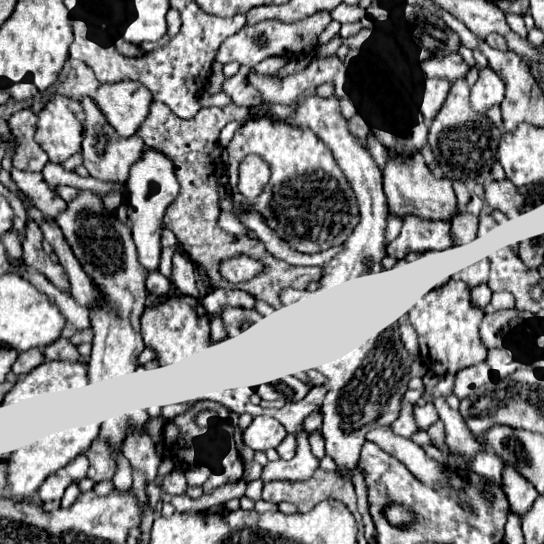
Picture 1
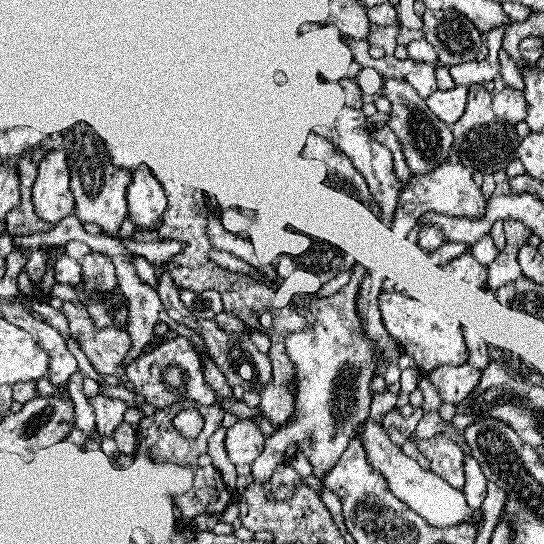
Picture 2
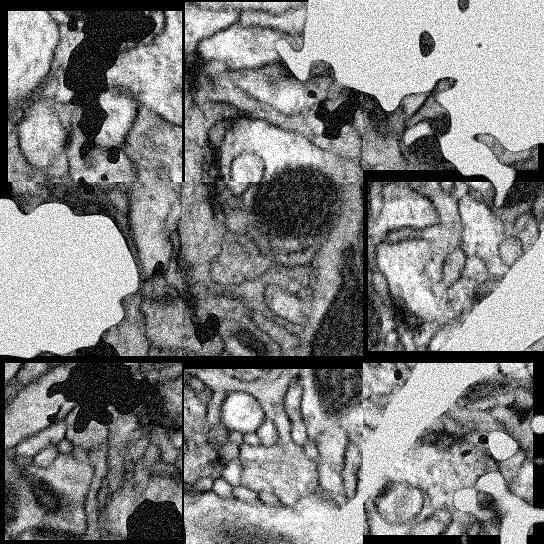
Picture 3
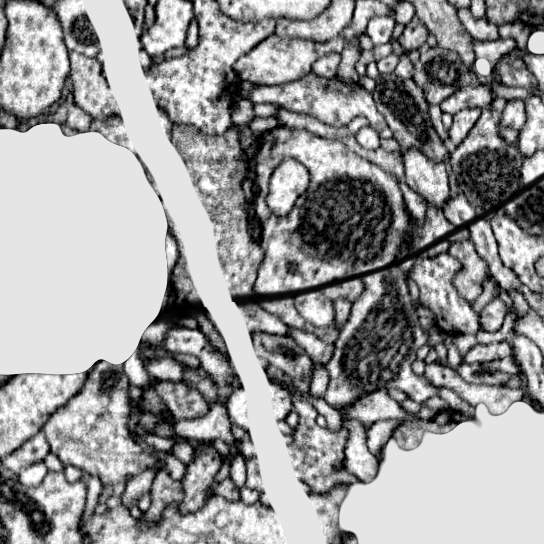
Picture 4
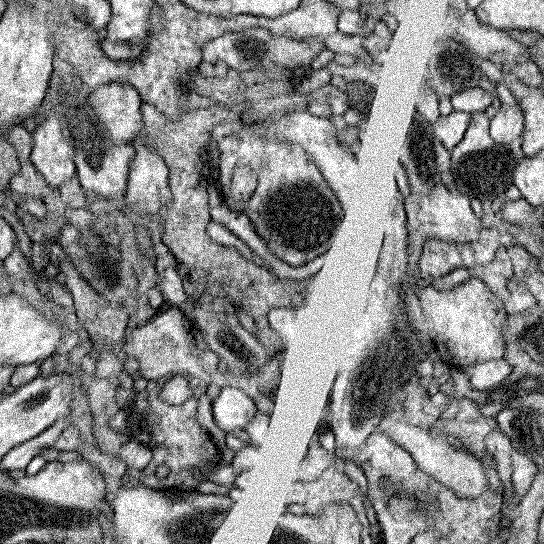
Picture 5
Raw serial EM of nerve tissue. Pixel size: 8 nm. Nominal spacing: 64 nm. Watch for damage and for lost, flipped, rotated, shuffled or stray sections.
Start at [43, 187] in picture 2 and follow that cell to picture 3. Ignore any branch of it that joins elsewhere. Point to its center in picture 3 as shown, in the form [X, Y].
[43, 131]

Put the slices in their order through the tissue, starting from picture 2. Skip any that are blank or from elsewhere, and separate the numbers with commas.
2, 5, 1, 3, 4

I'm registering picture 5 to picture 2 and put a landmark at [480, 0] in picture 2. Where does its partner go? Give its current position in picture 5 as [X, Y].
[480, 26]

